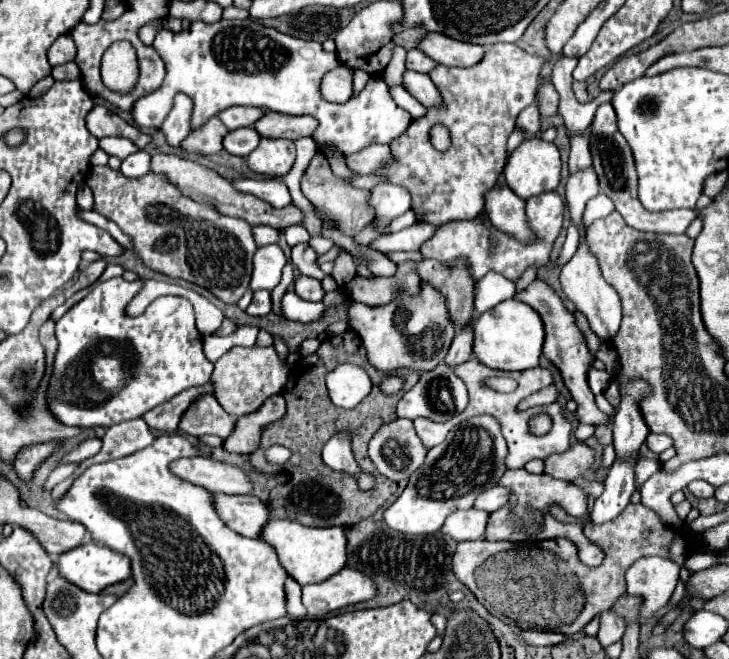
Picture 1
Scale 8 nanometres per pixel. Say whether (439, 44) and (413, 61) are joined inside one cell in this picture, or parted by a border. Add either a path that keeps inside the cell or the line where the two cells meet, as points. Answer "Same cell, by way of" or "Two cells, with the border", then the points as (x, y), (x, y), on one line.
Two cells, with the border (417, 48), (420, 49), (420, 51), (423, 51), (426, 55), (428, 55), (428, 57), (431, 57), (434, 61), (436, 61), (437, 64)

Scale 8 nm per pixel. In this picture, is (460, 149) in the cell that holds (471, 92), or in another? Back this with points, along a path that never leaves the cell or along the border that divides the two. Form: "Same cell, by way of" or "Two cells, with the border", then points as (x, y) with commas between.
Same cell, by way of (458, 147)

